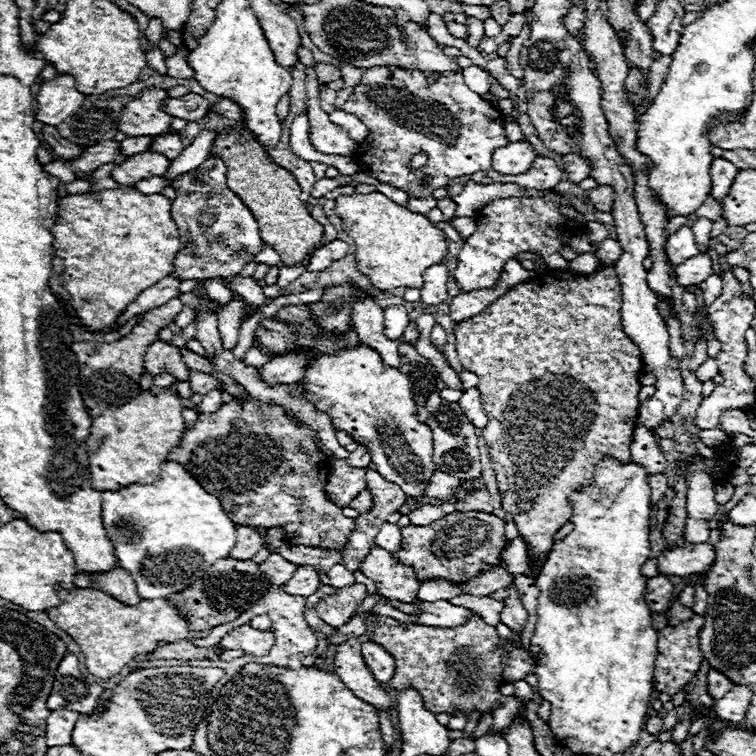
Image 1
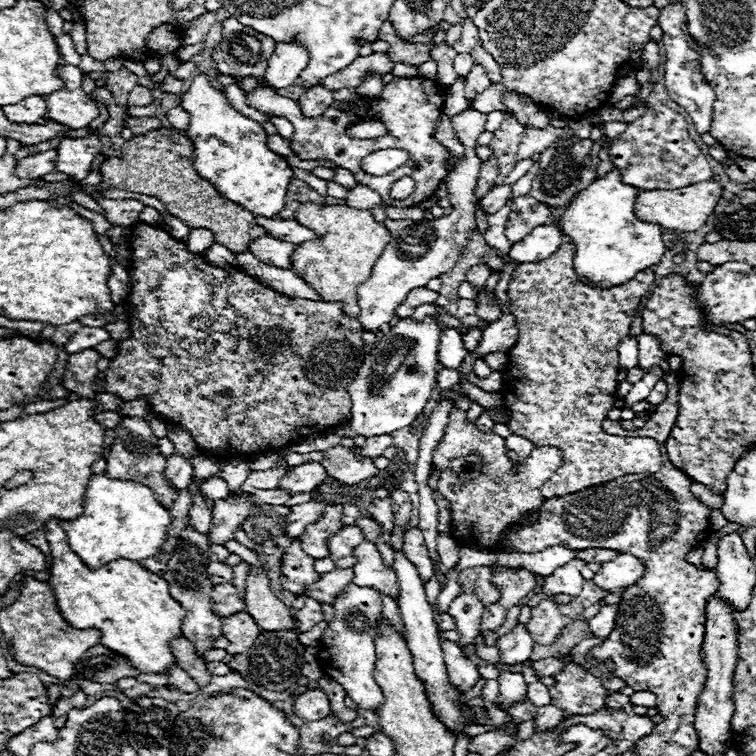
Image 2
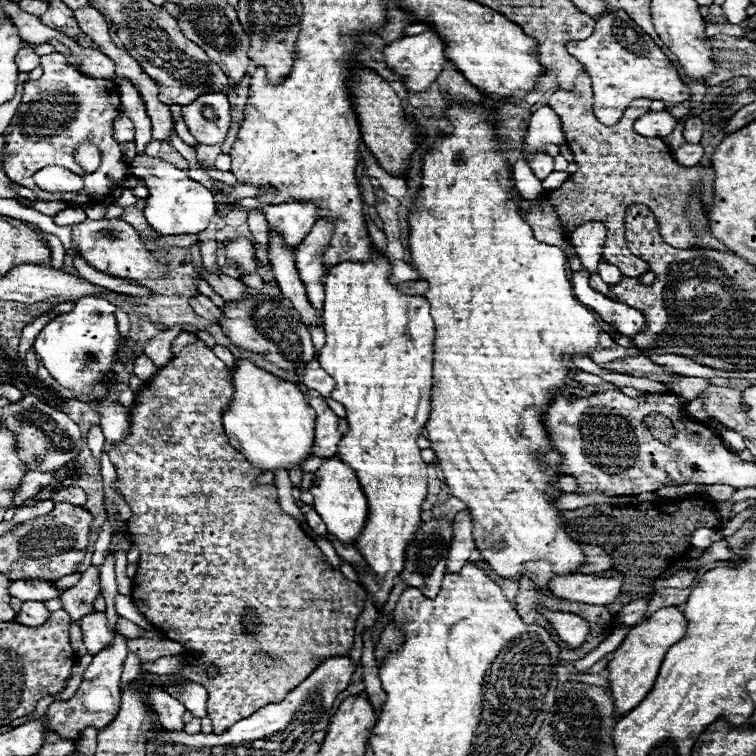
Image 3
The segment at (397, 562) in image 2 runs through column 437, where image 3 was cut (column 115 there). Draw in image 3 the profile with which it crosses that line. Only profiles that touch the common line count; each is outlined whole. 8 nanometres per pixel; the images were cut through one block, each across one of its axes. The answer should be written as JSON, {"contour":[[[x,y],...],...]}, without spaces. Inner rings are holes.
{"contour":[[[114,630],[112,644],[94,656],[92,664],[84,672],[84,682],[80,684],[78,692],[70,700],[54,702],[48,706],[48,710],[46,710],[48,728],[52,728],[56,734],[60,734],[60,738],[76,740],[84,728],[88,728],[88,726],[104,728],[104,726],[108,726],[108,722],[114,720],[114,716],[120,708],[120,676],[122,676],[122,666],[124,666],[126,654],[128,654],[126,642],[128,640],[118,630]]]}

